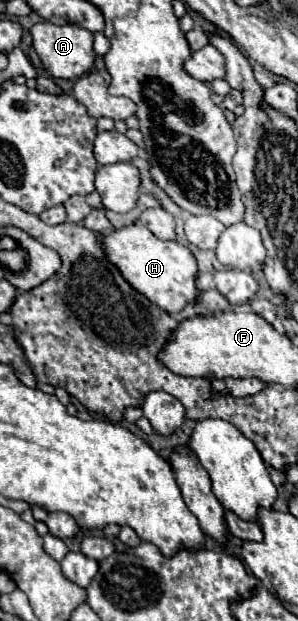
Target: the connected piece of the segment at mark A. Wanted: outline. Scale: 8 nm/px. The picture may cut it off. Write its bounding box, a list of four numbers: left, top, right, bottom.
[31,22,97,78]

